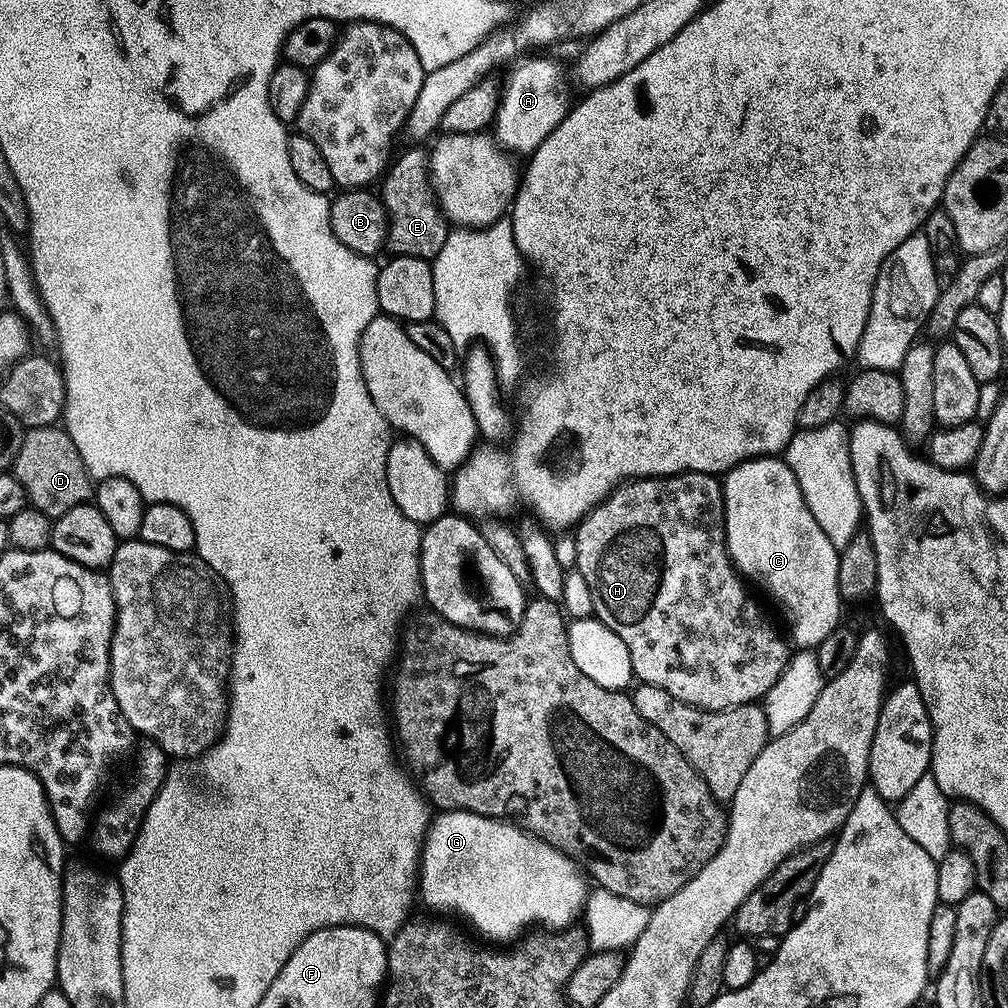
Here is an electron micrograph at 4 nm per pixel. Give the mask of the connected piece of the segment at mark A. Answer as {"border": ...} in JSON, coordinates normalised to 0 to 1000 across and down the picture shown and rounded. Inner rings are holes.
{"border":[[[540,54],[529,56],[532,56],[529,60],[517,59],[507,64],[508,72],[498,79],[496,104],[492,106],[490,118],[492,142],[501,151],[516,157],[528,154],[528,150],[554,125],[554,121],[558,121],[565,106],[565,98],[560,92],[560,71],[555,62],[543,60]]]}

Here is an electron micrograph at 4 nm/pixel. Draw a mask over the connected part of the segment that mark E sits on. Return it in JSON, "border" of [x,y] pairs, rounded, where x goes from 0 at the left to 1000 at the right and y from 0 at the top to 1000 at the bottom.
{"border":[[[417,145],[405,146],[409,147],[388,160],[375,183],[375,193],[385,213],[383,246],[389,254],[410,254],[428,260],[435,248],[438,248],[438,240],[442,240],[446,222],[440,217],[440,211],[429,193],[425,177],[425,151],[417,148],[420,147]]]}

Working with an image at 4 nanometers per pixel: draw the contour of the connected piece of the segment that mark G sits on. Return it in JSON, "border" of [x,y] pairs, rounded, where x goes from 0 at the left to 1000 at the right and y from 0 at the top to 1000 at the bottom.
{"border":[[[440,804],[433,809],[428,811],[425,825],[421,829],[415,866],[416,892],[418,889],[422,899],[433,904],[430,906],[449,905],[457,909],[470,924],[477,925],[484,935],[511,934],[529,919],[540,923],[559,923],[572,916],[571,908],[580,904],[585,880],[576,858],[568,850],[544,837],[537,829],[517,821],[515,817],[509,817],[507,813],[491,813],[455,804]]]}

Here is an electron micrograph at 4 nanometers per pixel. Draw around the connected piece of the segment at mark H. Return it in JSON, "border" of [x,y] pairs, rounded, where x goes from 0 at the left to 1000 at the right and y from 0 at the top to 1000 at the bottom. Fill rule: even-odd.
{"border":[[[677,468],[674,472],[641,472],[622,477],[610,484],[596,500],[586,504],[583,511],[570,521],[570,528],[569,563],[577,573],[581,573],[581,581],[585,581],[585,589],[589,593],[587,605],[590,614],[609,625],[609,629],[613,629],[613,633],[621,637],[621,645],[625,645],[627,670],[634,678],[653,681],[661,685],[661,688],[669,688],[669,692],[679,698],[687,698],[690,702],[699,702],[705,706],[757,695],[768,677],[772,677],[772,673],[778,668],[778,662],[782,660],[784,639],[776,627],[774,632],[773,625],[762,616],[762,611],[754,604],[753,597],[742,588],[743,580],[739,572],[730,566],[726,555],[722,553],[718,533],[718,486],[715,477],[707,469]]]}

